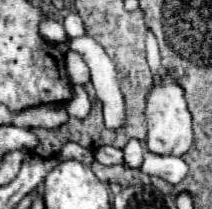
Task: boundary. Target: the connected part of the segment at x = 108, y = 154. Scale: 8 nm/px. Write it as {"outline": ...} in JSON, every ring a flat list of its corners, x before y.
{"outline":[[98,148,94,154,96,154,96,160,100,164,106,164,106,166,124,164,124,158,122,158,122,150,120,148]]}

